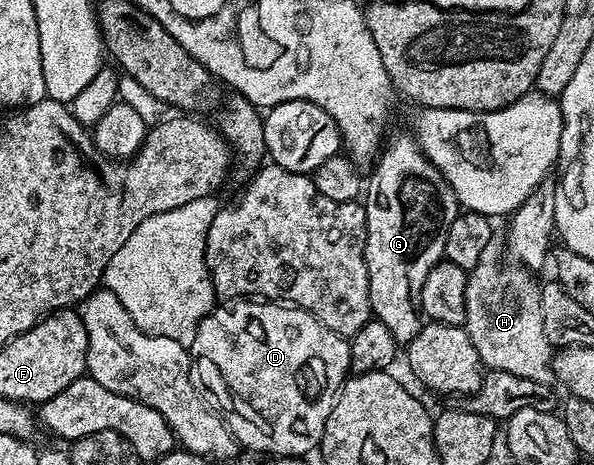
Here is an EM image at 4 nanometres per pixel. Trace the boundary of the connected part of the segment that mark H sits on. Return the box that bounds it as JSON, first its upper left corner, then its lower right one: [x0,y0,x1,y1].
[464,240,554,383]

